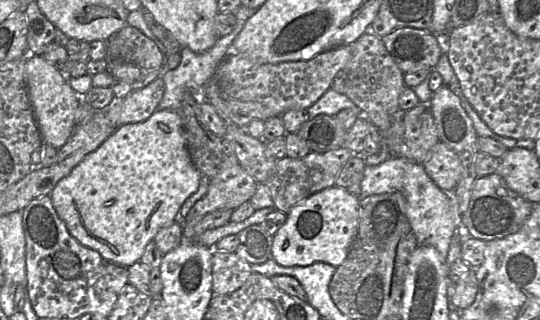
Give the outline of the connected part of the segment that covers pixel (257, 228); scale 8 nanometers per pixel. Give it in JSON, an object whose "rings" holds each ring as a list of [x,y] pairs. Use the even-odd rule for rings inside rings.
{"rings":[[[260,224],[252,225],[238,233],[236,254],[250,265],[262,264],[272,258],[273,236]]]}

